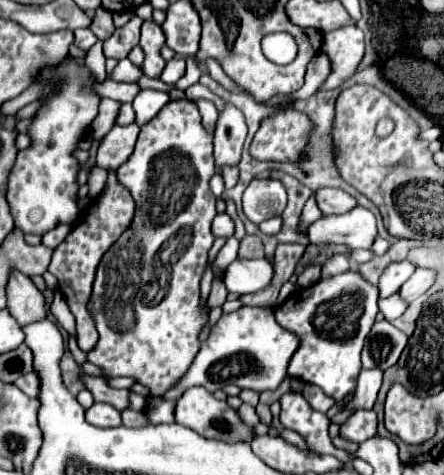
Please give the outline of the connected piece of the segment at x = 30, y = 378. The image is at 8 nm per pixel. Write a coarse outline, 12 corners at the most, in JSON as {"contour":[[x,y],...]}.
{"contour":[[34,372],[16,380],[16,386],[30,398],[38,396]]}

